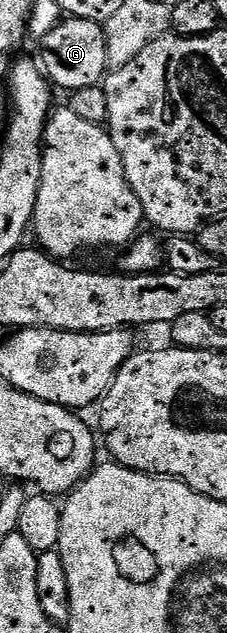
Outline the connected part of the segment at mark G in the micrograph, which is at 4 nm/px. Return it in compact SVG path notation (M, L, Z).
M63 19L40 41L40 47L44 50L40 57L43 71L57 89L86 90L99 85L107 75L110 59L105 27L90 19Z

